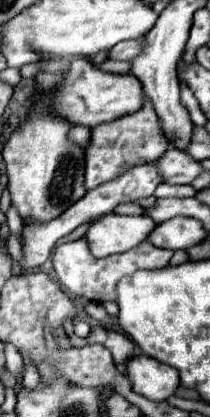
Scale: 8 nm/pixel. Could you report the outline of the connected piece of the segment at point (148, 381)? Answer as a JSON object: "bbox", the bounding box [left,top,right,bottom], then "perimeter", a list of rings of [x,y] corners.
{"bbox":[127,355,179,401],"perimeter":[[[147,355],[127,361],[127,377],[133,389],[151,401],[165,401],[175,395],[179,387],[179,373]]]}

